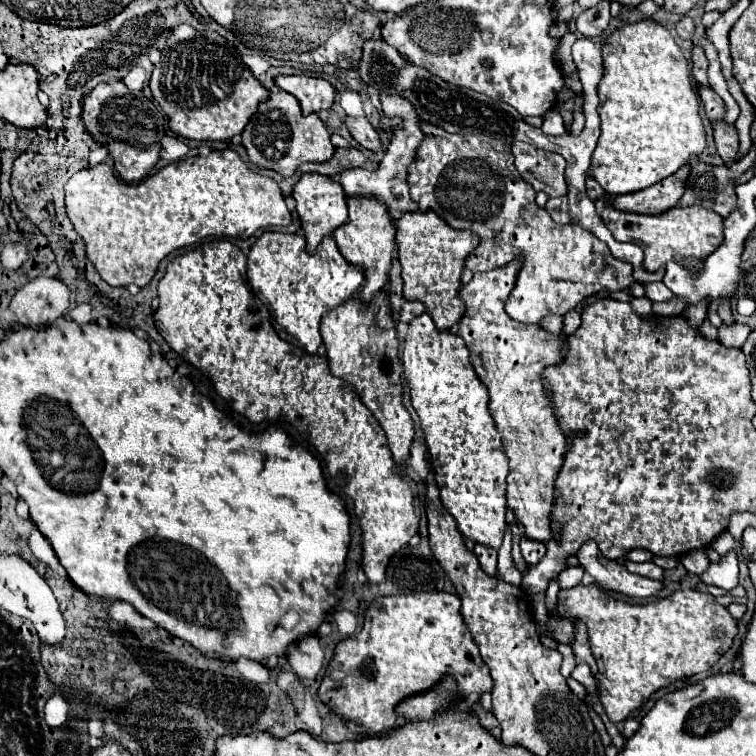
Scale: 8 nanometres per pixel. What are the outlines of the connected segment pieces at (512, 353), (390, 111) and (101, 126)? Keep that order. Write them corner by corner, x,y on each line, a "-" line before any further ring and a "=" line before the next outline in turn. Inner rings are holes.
512,261
512,263
492,269
492,271
474,273
472,281
468,285
462,285
460,297
466,303
466,313
464,313
462,321
458,323
458,335
464,339
464,343
470,351
470,361
472,361
476,375
488,389
490,413
502,435
506,455
510,457
510,473
508,473
508,489
506,489
508,509
512,509
518,523
524,525
524,535
528,539
548,543
550,539
558,539
552,529
554,479
558,477
558,471
562,469
562,463
564,463
566,437
550,411
550,401
546,397
546,389
542,387
540,373
546,367
560,363
566,357
568,343
562,341
560,335
552,335
552,333
544,331
540,325
524,325
506,315
504,303
506,303
510,291
514,289
514,279
520,269
518,263
520,261
=
382,95
382,111
386,117
400,117
402,119
402,127
394,131
394,139
390,141
386,155
382,157
380,165
376,171
366,171
366,169
346,169
344,173
340,173
340,185
344,187
346,195
376,195
380,197
390,211
394,213
414,213
418,211
418,205
412,201
410,193
408,193
408,185
406,185
406,167
410,161
414,161
416,155
416,147
420,145
420,141
424,139
418,123
418,115
414,111
414,107
402,99
402,97
388,97
=
122,81
100,83
94,87
82,101
82,119
90,135
108,147
114,167
124,181
136,183
148,177
148,173
158,163
160,141
166,135
164,131
164,111
160,105
150,101
142,91
130,91

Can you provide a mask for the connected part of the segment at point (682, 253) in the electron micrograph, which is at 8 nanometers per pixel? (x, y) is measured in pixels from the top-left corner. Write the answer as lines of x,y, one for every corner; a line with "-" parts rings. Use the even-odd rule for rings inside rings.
592,177
586,179
586,189
588,189
588,197
592,201
604,199
606,201
606,209
602,211
602,221
604,225
612,231
614,239
622,241
622,243
636,243
642,247
644,251
644,261
642,267
648,271
656,271
660,265
666,265
668,261
678,261
682,257
706,257
710,255
714,249
718,249
718,245
722,245
724,241
724,225
722,225
722,217
710,209
692,205
692,207
674,207
666,213
660,215
636,215
636,213
622,213
618,209
610,207
610,197
602,191
602,187
598,185
598,181
594,181

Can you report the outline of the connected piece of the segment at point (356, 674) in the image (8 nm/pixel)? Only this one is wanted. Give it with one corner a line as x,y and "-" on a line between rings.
426,591
376,597
364,615
360,633
338,643
318,695
344,719
358,723
370,733
380,733
406,723
406,719
394,711
400,701
434,689
448,675
456,681
458,699
492,691
488,667
460,615
458,595

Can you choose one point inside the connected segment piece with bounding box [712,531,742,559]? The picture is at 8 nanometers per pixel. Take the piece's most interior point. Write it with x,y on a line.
725,542

